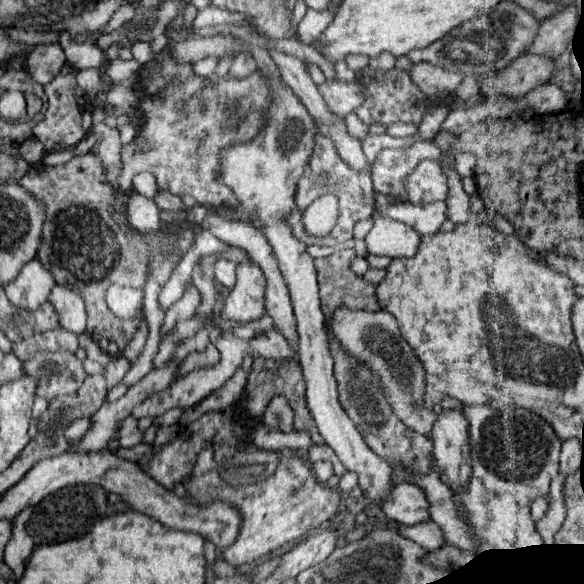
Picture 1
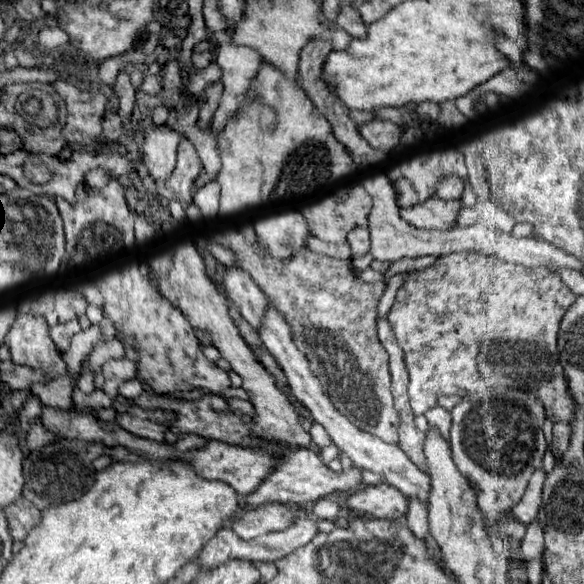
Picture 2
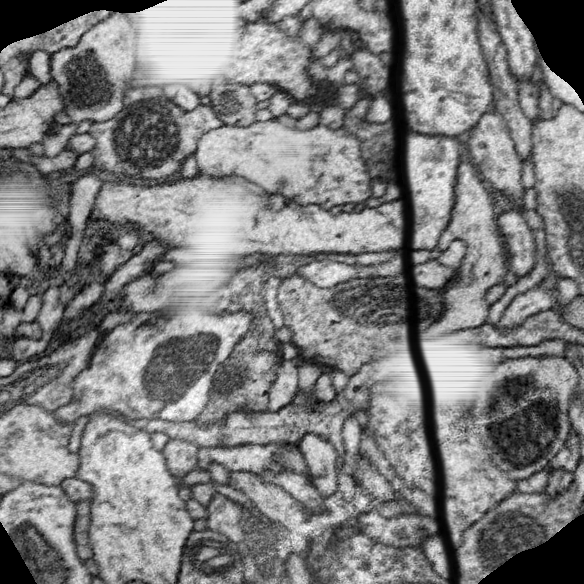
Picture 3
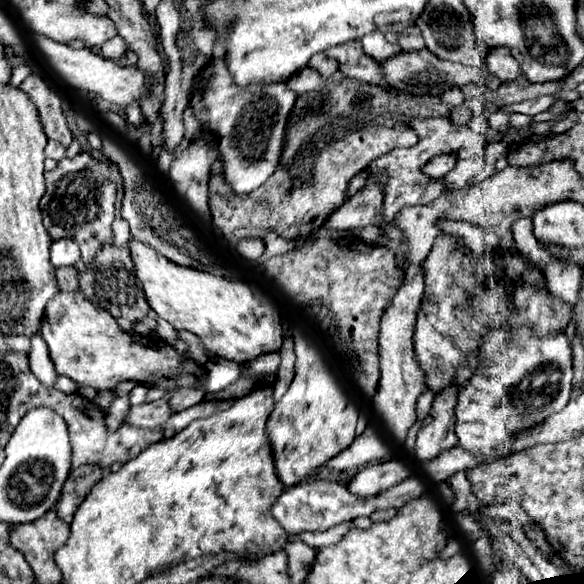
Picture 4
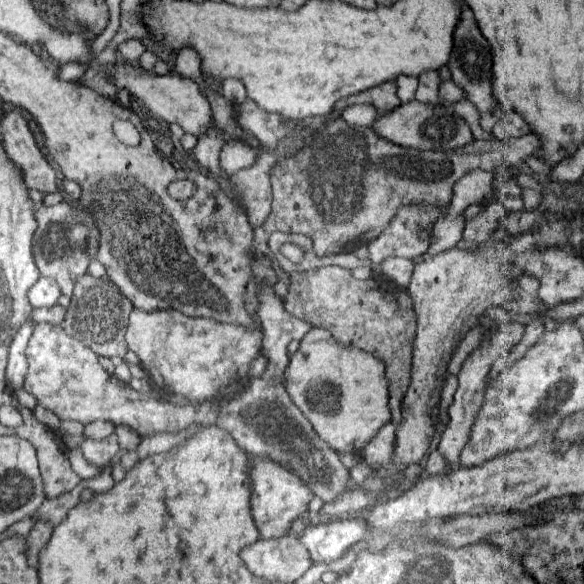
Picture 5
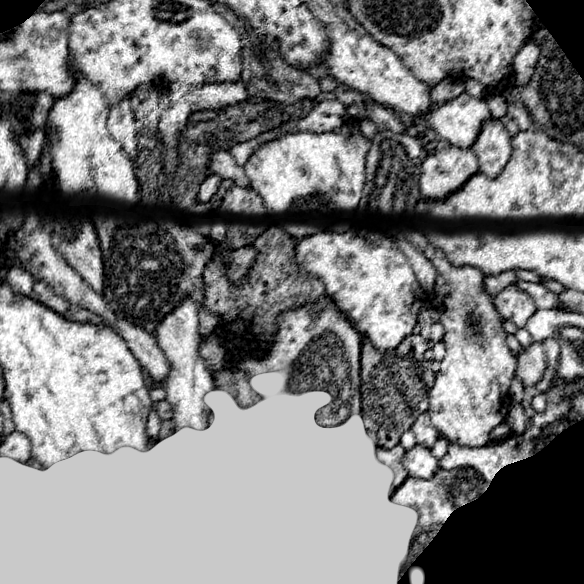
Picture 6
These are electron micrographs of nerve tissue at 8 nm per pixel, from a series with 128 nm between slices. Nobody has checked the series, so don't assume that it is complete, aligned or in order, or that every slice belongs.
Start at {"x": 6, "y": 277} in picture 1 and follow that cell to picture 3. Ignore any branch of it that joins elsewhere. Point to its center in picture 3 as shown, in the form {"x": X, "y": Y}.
{"x": 91, "y": 76}

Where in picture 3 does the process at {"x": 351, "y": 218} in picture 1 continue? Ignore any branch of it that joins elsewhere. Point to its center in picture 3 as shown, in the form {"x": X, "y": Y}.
{"x": 282, "y": 393}

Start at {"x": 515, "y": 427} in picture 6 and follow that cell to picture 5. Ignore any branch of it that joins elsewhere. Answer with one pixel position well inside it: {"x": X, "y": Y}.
{"x": 26, "y": 399}

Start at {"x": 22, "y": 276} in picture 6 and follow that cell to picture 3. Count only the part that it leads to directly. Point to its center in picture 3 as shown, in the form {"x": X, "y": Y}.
{"x": 204, "y": 493}

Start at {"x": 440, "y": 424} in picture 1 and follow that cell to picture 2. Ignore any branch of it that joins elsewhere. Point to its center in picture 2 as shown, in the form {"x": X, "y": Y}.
{"x": 473, "y": 557}

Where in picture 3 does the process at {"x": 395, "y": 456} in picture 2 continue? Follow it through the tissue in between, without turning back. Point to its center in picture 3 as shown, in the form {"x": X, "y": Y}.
{"x": 434, "y": 274}

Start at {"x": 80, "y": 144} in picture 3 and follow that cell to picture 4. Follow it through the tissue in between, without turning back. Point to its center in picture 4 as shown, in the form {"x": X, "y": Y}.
{"x": 54, "y": 150}

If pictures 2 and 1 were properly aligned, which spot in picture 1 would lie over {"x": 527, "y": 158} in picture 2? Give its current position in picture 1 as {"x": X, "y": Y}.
{"x": 526, "y": 166}

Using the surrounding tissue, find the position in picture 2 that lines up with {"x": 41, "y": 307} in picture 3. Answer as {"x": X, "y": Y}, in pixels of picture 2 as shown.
{"x": 162, "y": 84}

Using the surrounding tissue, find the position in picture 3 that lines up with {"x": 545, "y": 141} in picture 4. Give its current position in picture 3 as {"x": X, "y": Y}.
{"x": 359, "y": 582}

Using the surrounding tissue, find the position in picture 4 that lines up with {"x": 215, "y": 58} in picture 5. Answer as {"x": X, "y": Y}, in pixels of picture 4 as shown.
{"x": 183, "y": 41}

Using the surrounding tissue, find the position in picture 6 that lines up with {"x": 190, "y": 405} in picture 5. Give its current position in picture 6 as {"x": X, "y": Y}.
{"x": 419, "y": 255}

